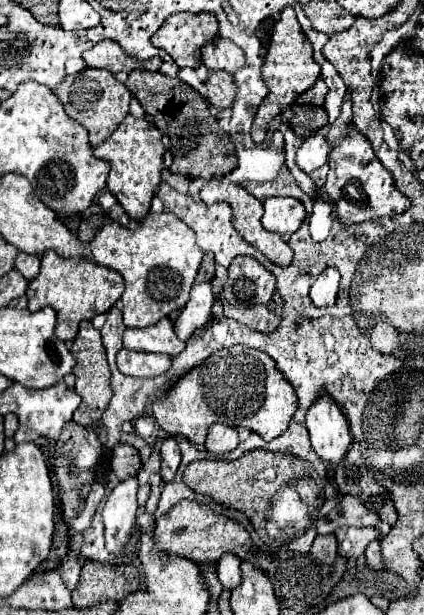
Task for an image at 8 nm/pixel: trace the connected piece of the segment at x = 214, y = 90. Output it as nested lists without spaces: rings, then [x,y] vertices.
[[[223,70],[209,72],[205,86],[207,86],[207,98],[209,98],[211,106],[223,110],[223,108],[229,108],[233,104],[235,84],[233,84],[231,74],[225,74]]]

